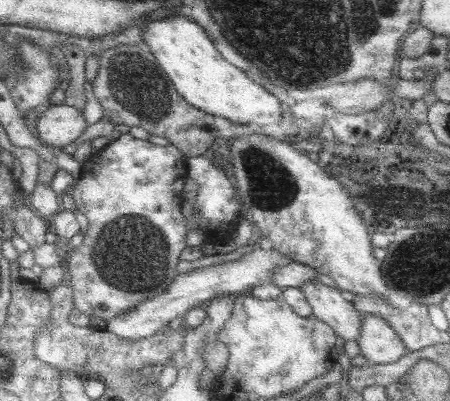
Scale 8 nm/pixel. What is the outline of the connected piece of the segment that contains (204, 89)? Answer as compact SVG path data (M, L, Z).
M171 16L169 20L155 20L143 28L143 40L157 56L165 74L173 80L177 92L203 112L223 116L231 124L245 124L251 134L263 134L267 124L281 124L285 112L283 102L269 88L251 80L241 68L231 64L207 38L203 26L187 16Z

